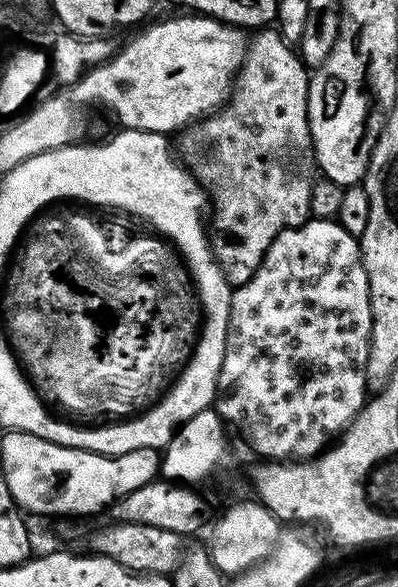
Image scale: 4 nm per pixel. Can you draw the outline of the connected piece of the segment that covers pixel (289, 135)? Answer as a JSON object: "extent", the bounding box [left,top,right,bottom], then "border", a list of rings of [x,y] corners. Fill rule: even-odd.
{"extent":[180,28,315,288],"border":[[[261,28],[257,34],[248,39],[245,47],[245,59],[241,61],[241,69],[237,71],[235,79],[235,89],[230,93],[224,106],[216,112],[184,127],[180,131],[181,154],[184,165],[190,174],[201,183],[206,195],[211,196],[211,210],[213,206],[213,230],[211,226],[211,245],[213,256],[217,259],[218,266],[225,273],[225,281],[230,287],[236,288],[247,284],[251,276],[259,268],[267,248],[285,230],[292,226],[301,226],[309,217],[309,201],[311,200],[311,188],[315,177],[315,159],[313,156],[313,141],[311,140],[311,128],[307,120],[307,92],[309,91],[310,71],[304,62],[301,61],[300,53],[290,43],[285,41],[281,31],[276,28]]]}

